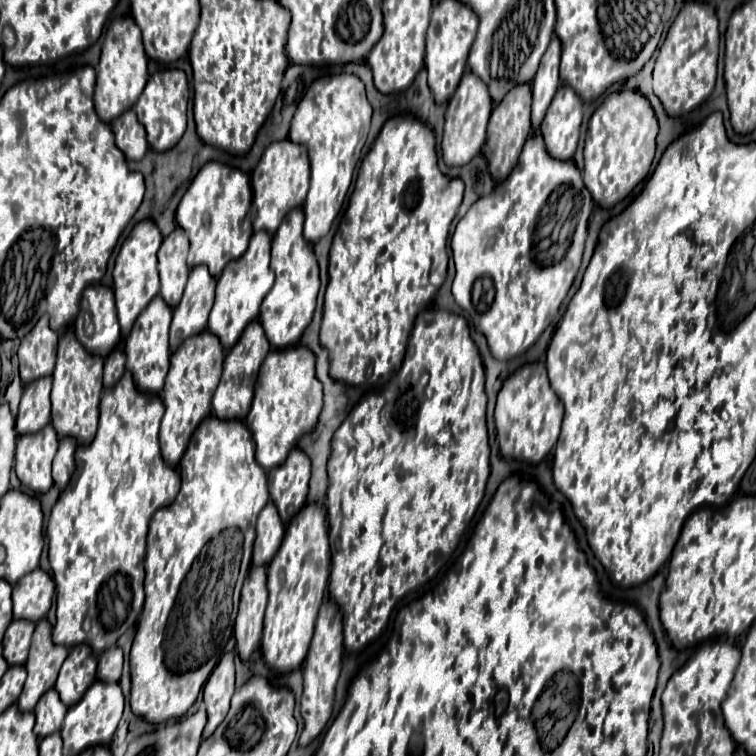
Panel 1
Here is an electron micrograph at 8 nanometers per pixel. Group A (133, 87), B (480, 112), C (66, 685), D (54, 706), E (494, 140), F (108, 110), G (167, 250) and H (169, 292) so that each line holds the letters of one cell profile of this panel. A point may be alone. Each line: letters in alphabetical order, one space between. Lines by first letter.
A F
B
C
D
E
G H

